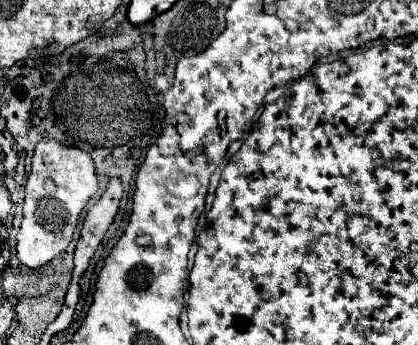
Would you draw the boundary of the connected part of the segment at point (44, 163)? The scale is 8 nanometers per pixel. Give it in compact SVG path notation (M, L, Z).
M44 137L38 141L32 161L32 173L26 183L24 217L16 237L16 257L22 265L38 269L60 255L72 241L76 223L88 201L98 191L94 161L82 149L62 147L58 141Z

